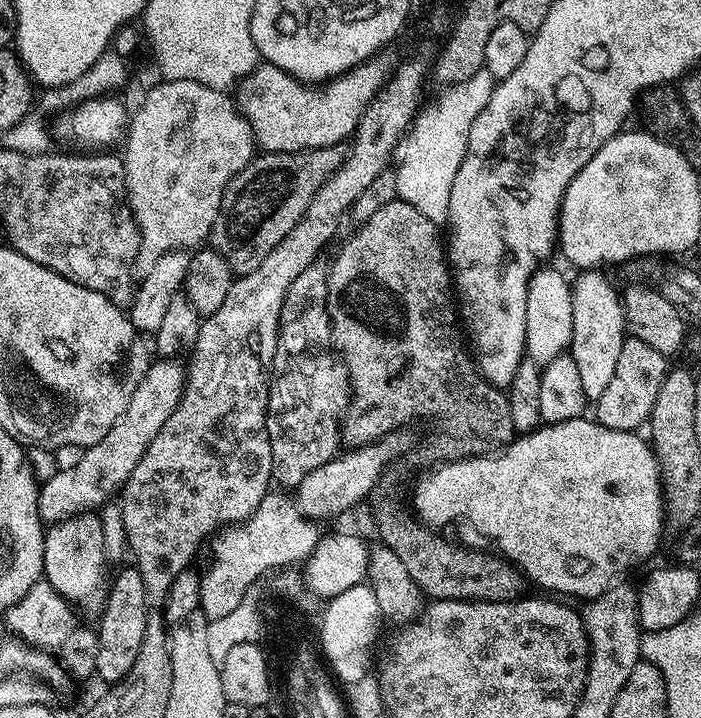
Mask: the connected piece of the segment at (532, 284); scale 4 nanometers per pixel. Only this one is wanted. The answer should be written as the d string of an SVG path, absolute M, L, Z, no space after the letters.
M548 266L537 267L532 273L526 294L526 356L541 366L554 362L554 358L571 349L574 330L572 284L558 269L544 267Z

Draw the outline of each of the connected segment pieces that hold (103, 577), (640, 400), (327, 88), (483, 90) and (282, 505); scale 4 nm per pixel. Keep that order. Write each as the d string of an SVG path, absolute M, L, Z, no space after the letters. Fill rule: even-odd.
M95 511L79 512L77 516L65 516L51 525L44 534L44 574L62 598L72 605L77 613L99 617L108 601L110 587L110 561L104 552L102 522Z
M625 339L622 354L618 354L618 366L614 366L614 375L610 377L606 390L602 390L600 397L594 401L596 423L606 426L610 430L622 430L623 432L636 432L640 430L640 427L643 429L648 423L648 415L654 410L654 398L658 398L658 390L662 386L669 367L669 357L654 350L654 346L646 346L646 342L641 340Z
M377 54L351 72L319 86L306 84L278 66L261 62L234 89L236 107L248 119L252 137L264 152L305 152L311 148L344 144L355 133L362 114L394 72L388 54Z
M482 67L474 78L466 78L466 82L445 87L436 102L416 116L403 141L398 156L400 165L396 164L394 168L398 197L414 206L418 214L426 214L426 218L437 226L448 223L450 190L454 187L454 177L458 175L458 166L462 166L462 158L466 154L470 126L474 126L474 118L482 114L482 106L490 102L490 94L496 89L497 83Z
M280 490L269 491L262 502L247 520L220 529L211 537L212 569L200 576L200 606L199 611L208 617L209 621L226 617L237 609L242 602L244 592L255 585L265 574L271 573L277 567L276 544L280 544L280 564L284 566L300 566L311 556L312 551L320 545L322 539L321 525L309 520L296 505L291 495L283 496ZM264 516L264 525L260 532L256 527Z

